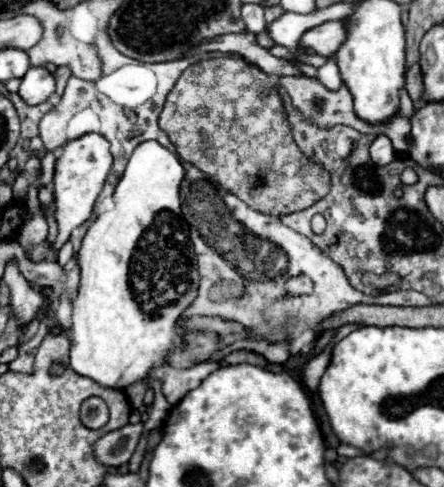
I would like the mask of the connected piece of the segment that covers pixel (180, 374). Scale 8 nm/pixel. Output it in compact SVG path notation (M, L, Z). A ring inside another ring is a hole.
M197 363L189 369L175 369L171 365L163 365L153 371L153 377L163 381L163 395L171 405L177 405L191 389L195 389L211 371L215 371L217 363Z

